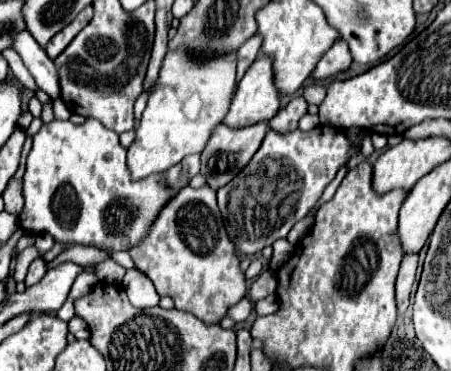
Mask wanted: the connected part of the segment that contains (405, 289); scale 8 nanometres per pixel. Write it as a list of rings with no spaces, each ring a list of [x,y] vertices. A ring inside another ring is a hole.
[[[410,255],[410,257],[404,257],[400,265],[400,273],[396,279],[396,305],[400,315],[408,309],[408,297],[416,275],[416,263],[418,263],[418,255]]]

